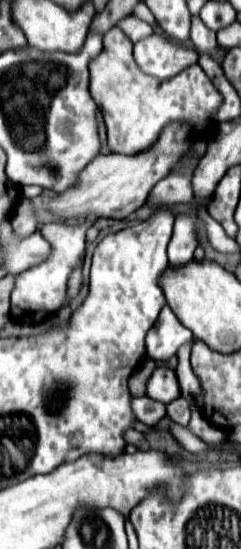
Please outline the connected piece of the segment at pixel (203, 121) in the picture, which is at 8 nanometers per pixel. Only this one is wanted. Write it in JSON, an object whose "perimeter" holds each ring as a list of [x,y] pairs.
{"perimeter":[[[112,27],[104,35],[104,49],[90,63],[90,95],[102,111],[104,123],[108,123],[106,133],[110,127],[110,153],[124,155],[150,149],[170,123],[186,123],[196,133],[214,129],[214,113],[222,105],[222,95],[218,95],[218,89],[200,65],[190,65],[166,81],[144,75],[134,63],[132,41],[118,27]]]}

